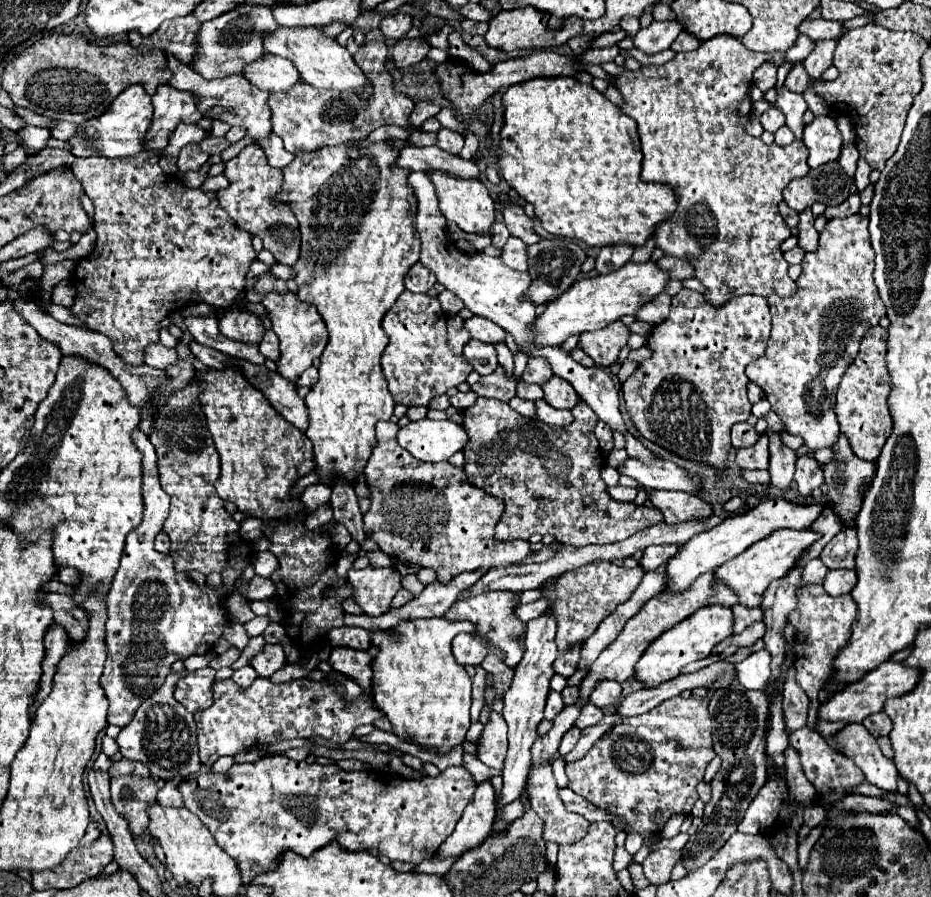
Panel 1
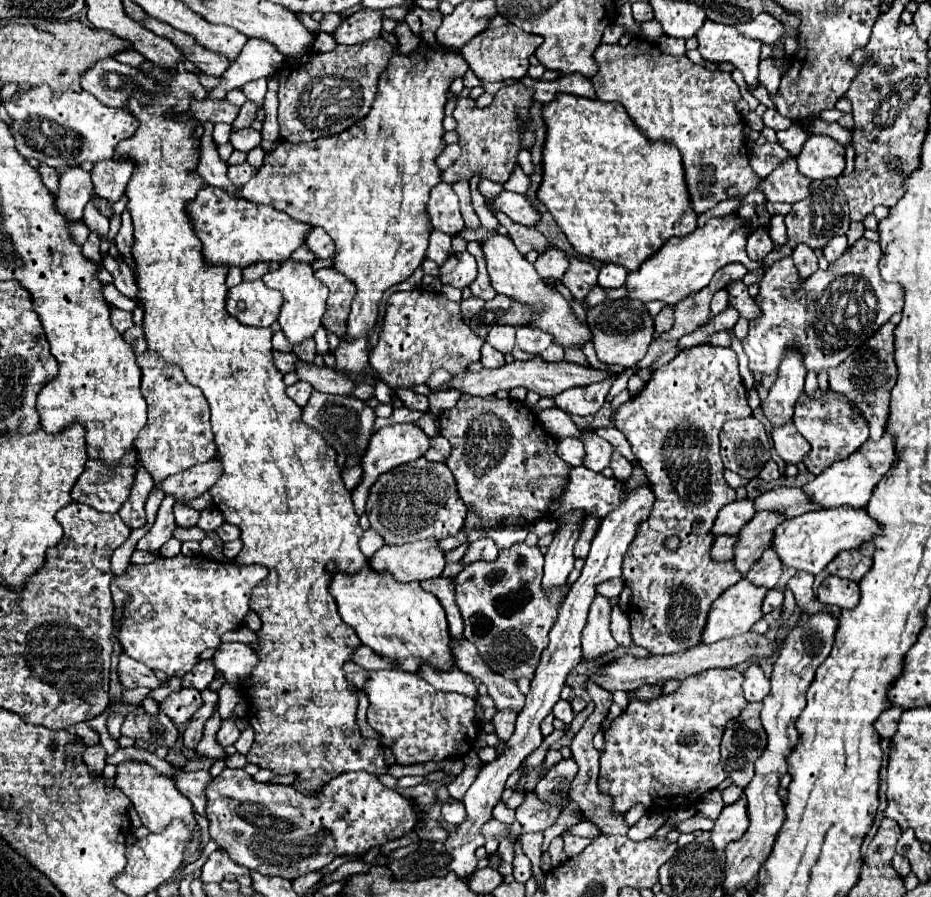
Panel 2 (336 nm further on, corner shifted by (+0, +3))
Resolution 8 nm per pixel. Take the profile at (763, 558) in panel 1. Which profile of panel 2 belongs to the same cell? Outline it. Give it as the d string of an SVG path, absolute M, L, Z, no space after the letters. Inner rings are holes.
M830 508L784 520L776 528L772 546L776 548L784 566L818 574L834 560L838 552L856 550L862 544L872 542L876 536L880 536L880 526L872 516L868 516L864 508Z

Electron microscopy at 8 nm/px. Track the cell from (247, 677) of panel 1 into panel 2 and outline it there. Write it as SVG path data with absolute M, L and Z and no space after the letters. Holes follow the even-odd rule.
M228 720L228 722L222 722L222 728L216 734L216 742L222 748L228 748L228 746L232 746L238 740L238 736L240 736L240 730L236 728L236 724L232 720Z

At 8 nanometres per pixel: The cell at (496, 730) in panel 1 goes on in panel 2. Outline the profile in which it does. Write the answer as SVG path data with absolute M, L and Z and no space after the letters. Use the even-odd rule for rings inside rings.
M426 664L426 668L422 668L422 672L418 672L428 684L432 684L438 690L444 692L460 692L466 694L470 698L478 696L478 688L472 680L472 676L466 676L462 670L452 668L448 672L440 672L436 668L430 668L430 664Z

